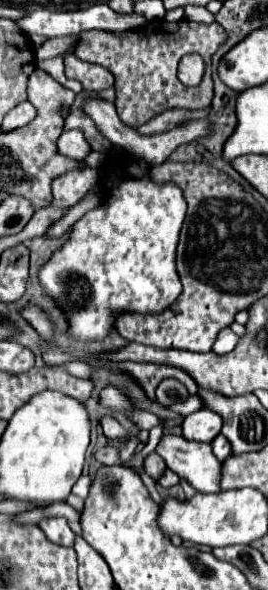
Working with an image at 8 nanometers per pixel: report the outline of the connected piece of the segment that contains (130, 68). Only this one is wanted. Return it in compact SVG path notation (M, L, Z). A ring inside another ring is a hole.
M184 19L178 23L152 21L140 29L126 31L124 35L110 33L110 31L86 31L80 33L80 37L82 43L78 45L76 53L64 57L66 77L80 81L86 91L94 91L94 93L100 93L112 87L114 83L116 113L129 127L137 129L170 107L202 109L210 105L214 95L210 63L212 63L212 55L226 41L226 31L218 23L202 25ZM186 53L200 53L206 63L202 83L196 87L182 85L176 75L178 61Z

